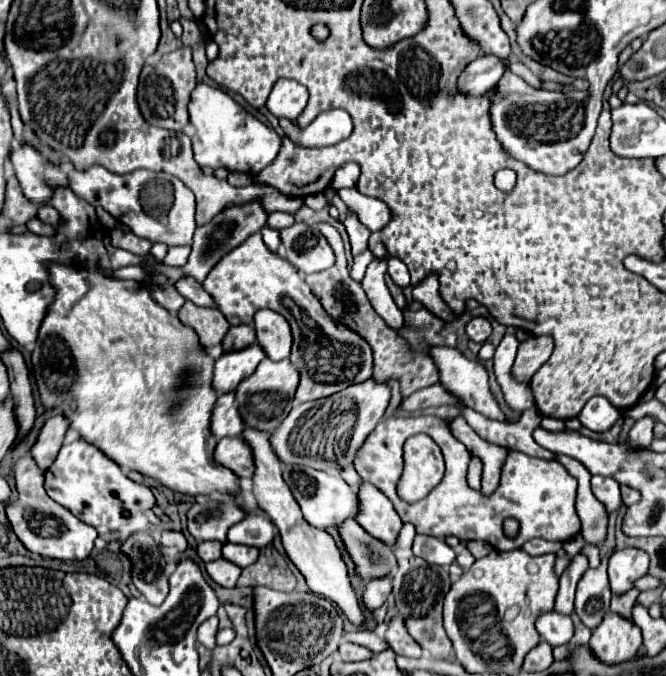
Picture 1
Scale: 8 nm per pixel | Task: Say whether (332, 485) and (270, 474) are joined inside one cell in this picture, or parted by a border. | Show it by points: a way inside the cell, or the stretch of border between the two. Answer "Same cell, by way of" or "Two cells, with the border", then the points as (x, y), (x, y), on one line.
Two cells, with the border (282, 465), (283, 479), (299, 504), (306, 522), (314, 526), (314, 528), (326, 530)

